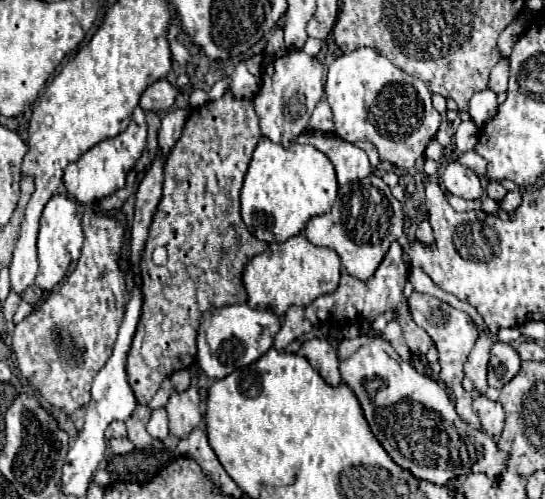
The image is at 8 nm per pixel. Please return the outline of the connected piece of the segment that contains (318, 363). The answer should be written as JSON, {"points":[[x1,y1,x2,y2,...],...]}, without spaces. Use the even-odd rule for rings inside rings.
{"points":[[309,339,299,347,297,353,301,357,305,357,329,385,341,383,341,375,339,375,339,367,337,367,337,355,335,355,335,349,331,355,331,345,327,341]]}

